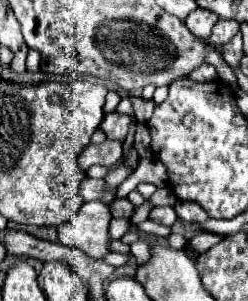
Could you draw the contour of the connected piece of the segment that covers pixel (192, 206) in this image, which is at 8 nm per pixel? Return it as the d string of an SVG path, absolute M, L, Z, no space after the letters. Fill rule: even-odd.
M176 201L174 205L178 217L182 221L194 221L194 223L204 223L208 219L208 213L204 213L202 207L198 207L196 203L190 203L190 201Z

